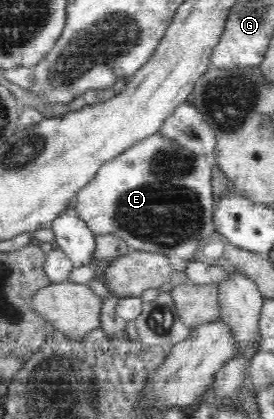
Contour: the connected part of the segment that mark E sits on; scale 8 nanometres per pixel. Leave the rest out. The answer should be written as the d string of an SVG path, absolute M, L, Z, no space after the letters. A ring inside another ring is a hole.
M158 132L107 160L96 176L75 192L67 210L74 210L95 236L115 235L128 243L134 251L162 253L173 262L192 260L194 251L199 249L199 243L216 234L212 219L215 210L212 171L210 156L194 154Z

